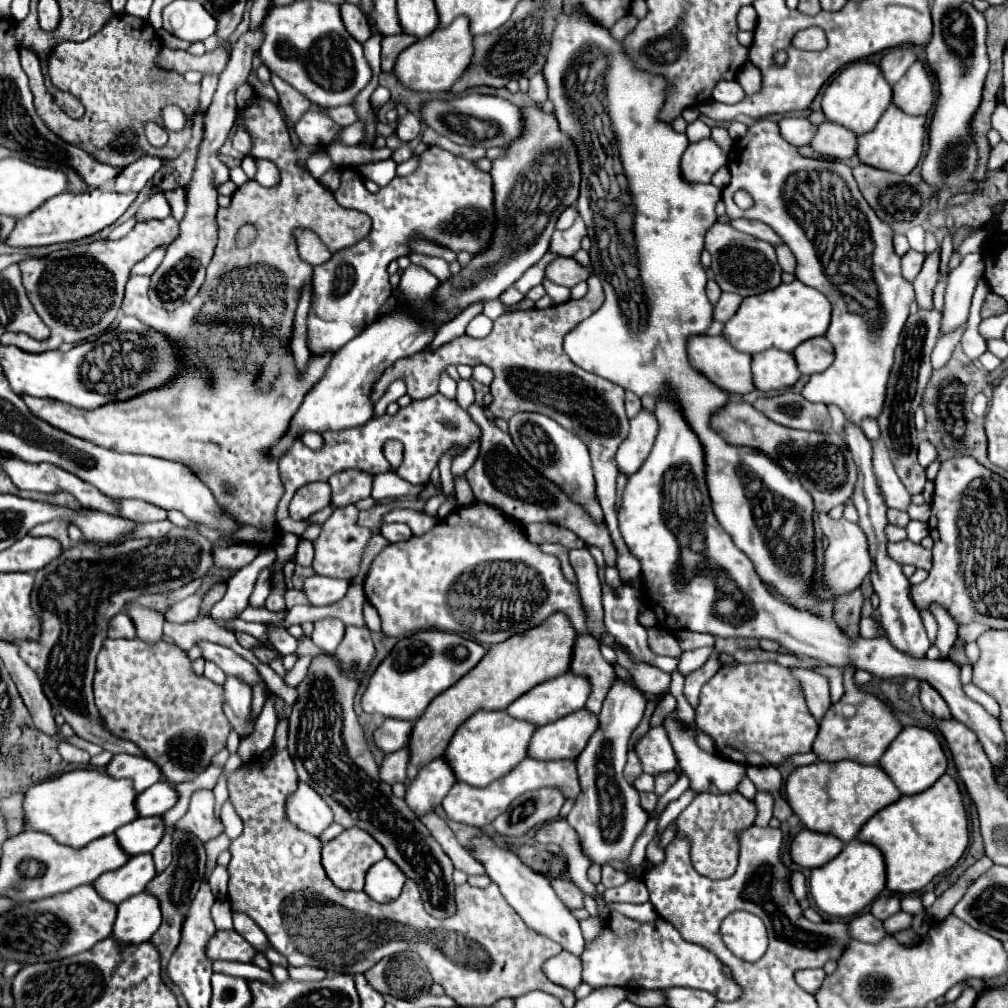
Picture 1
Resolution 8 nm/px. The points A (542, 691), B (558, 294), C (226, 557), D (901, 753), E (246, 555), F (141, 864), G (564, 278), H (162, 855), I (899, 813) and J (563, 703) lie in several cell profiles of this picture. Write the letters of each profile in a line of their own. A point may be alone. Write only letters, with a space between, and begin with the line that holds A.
A J
B
C E
D
F
G
H
I

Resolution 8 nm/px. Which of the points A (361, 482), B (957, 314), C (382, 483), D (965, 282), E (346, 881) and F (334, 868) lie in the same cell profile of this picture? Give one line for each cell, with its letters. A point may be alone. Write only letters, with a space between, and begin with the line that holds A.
A
B D
C
E F

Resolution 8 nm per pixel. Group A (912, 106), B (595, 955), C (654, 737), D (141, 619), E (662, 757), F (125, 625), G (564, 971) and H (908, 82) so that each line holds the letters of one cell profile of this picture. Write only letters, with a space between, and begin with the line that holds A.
A H
B
C E
D
F
G

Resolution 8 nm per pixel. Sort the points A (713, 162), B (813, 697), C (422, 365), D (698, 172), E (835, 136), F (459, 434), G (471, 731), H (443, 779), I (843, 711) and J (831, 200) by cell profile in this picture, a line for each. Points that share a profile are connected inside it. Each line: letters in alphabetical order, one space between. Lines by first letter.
A D
B
C
E
F
G
H
I
J

